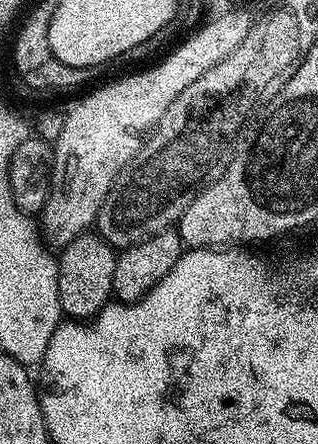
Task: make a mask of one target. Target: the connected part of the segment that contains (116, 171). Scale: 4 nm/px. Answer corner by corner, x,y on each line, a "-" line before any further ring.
220,16
209,24
201,23
188,36
189,40
182,41
161,64
156,64
145,72
136,72
133,76
124,76
121,80
112,80
109,84
101,83
96,86
101,88
93,87
91,89
93,92
89,96
82,97
72,109
67,109
62,134
58,134
54,142
51,188
42,209
43,227
46,229
47,237
50,240
52,238
56,246
69,244
76,236
80,236
95,225
96,216
100,213
104,199
110,194
112,183
127,169
133,156
139,152
145,133
160,121
162,114
166,114
170,102
174,102
174,98
178,98
178,94
182,94
182,90
186,90
186,86
190,86
194,78
200,78
206,70
210,70
210,66
216,66
226,54
230,54
240,45
245,31
245,25
240,25
238,21
231,20
228,16

